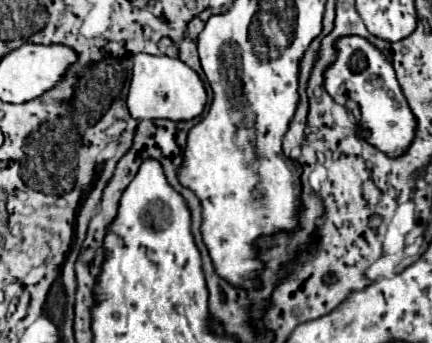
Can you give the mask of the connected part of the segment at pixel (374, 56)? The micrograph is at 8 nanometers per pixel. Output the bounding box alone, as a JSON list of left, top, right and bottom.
[324,36,416,156]

